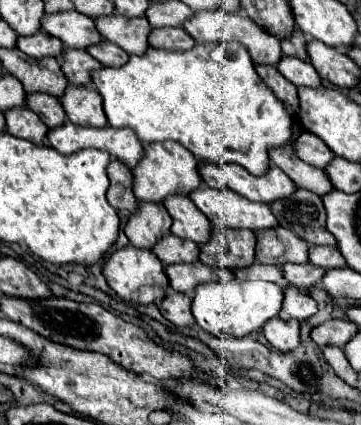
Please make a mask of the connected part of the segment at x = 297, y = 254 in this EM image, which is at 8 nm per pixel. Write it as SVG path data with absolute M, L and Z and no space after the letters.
M273 228L265 232L257 232L257 262L273 264L283 268L285 262L307 264L309 262L309 246L305 240L289 232L287 228Z

